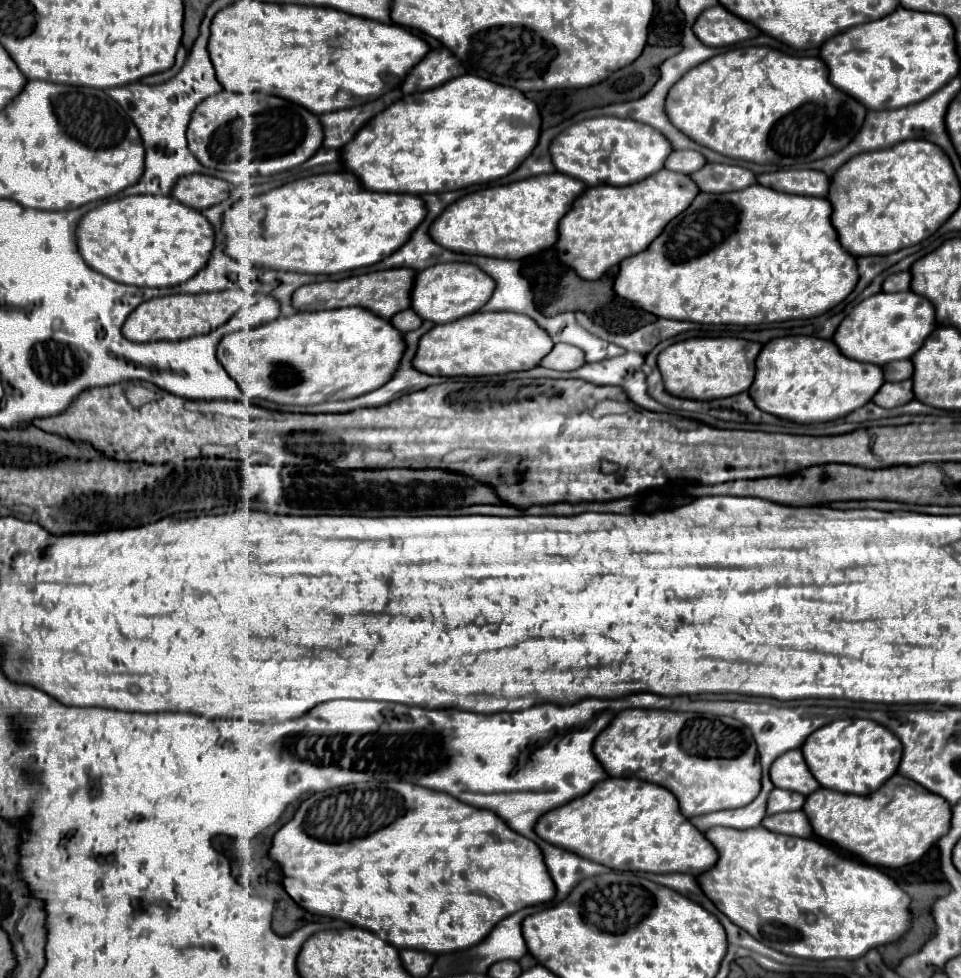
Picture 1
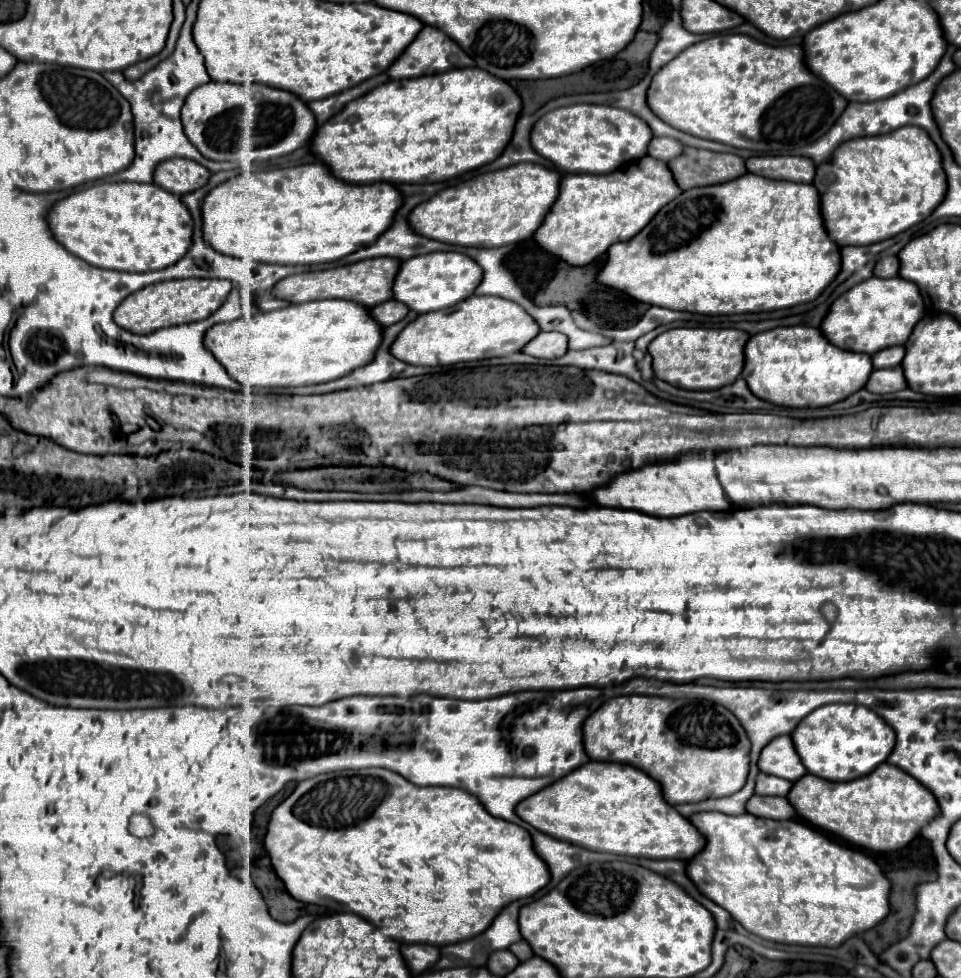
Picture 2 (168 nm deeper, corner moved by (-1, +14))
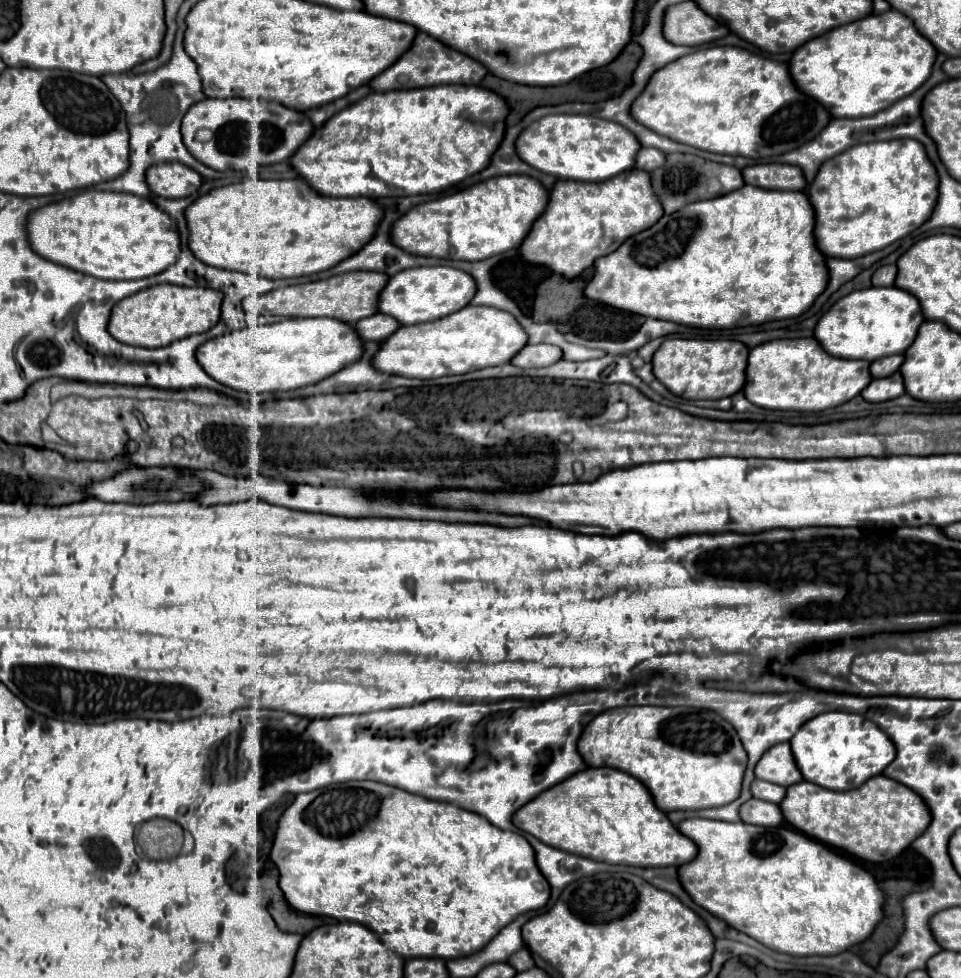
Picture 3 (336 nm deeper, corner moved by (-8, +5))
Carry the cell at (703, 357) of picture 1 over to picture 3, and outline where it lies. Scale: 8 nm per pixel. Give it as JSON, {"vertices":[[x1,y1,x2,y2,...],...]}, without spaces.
{"vertices":[[666,339,652,357,652,373,674,395,684,399,722,399,738,393,746,381,748,347,740,341,728,339]]}

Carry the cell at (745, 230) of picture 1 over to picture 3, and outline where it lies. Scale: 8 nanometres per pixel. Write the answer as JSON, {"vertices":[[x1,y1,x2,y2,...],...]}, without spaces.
{"vertices":[[752,185,660,217,652,227,628,237,614,253,596,259,594,269,594,277,584,287,588,299,642,317,698,329,734,329,798,317,812,307,828,283,824,255,814,243,814,213,807,194]]}

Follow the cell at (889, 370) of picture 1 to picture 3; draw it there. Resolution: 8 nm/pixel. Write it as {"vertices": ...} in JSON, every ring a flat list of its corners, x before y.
{"vertices":[[888,355,882,359,876,359,870,363,870,373,872,377,888,377,900,369,904,363,904,355]]}

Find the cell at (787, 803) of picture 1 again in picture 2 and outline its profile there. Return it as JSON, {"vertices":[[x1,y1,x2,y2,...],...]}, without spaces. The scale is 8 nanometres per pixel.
{"vertices":[[759,774,755,792,761,796,787,796,791,786,793,786,793,782,789,782,785,778,771,776,771,774]]}

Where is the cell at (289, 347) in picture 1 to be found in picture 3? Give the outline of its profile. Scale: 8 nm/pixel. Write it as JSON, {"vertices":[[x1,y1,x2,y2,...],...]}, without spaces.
{"vertices":[[330,317,284,319,278,323,270,323,270,325,246,327,240,331,230,331,220,337,214,337,196,349,196,361,214,381,228,385,232,389,238,389,238,391,248,391,248,393,290,391,290,389,298,389,304,385,312,385,340,371,344,365,350,365,352,361,360,359,360,355,362,355,362,341,352,329,352,325,330,319]]}

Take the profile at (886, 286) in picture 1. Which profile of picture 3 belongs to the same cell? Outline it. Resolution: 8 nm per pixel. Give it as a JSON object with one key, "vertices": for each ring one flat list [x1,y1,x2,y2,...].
{"vertices":[[882,265,874,271,872,285,874,287,892,287,894,277,896,277,896,265]]}

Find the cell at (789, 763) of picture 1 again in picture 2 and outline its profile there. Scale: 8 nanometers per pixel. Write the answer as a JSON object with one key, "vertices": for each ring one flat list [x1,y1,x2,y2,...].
{"vertices":[[779,736,777,740,771,740,761,752,759,768,765,774,781,776,791,782,797,782,801,776,807,774,807,768,803,766,801,758,797,756,791,736]]}

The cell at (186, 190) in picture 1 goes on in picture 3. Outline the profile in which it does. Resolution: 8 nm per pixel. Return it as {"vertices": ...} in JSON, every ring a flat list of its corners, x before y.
{"vertices":[[160,163,148,169,146,183,152,195,178,199,196,193,202,185,202,177,182,163]]}

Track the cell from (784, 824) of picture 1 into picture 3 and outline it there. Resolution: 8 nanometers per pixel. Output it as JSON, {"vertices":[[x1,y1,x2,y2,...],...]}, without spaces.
{"vertices":[[754,797,748,799,742,807,740,807,740,819,744,823,752,823,752,825,780,825,782,813,778,805,772,805,768,801,756,801]]}

